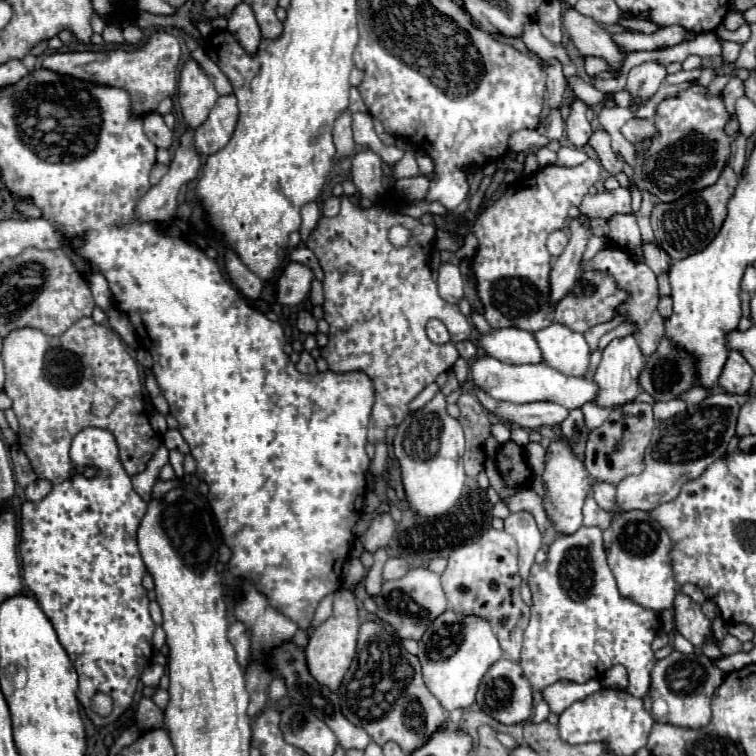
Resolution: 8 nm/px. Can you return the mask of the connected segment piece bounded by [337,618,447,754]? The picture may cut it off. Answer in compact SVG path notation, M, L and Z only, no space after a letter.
M375 618L361 624L357 656L337 694L341 696L341 712L349 722L363 728L379 746L389 740L397 742L405 754L425 744L425 740L447 722L445 708L423 682L417 656L403 648L399 634L387 622Z

